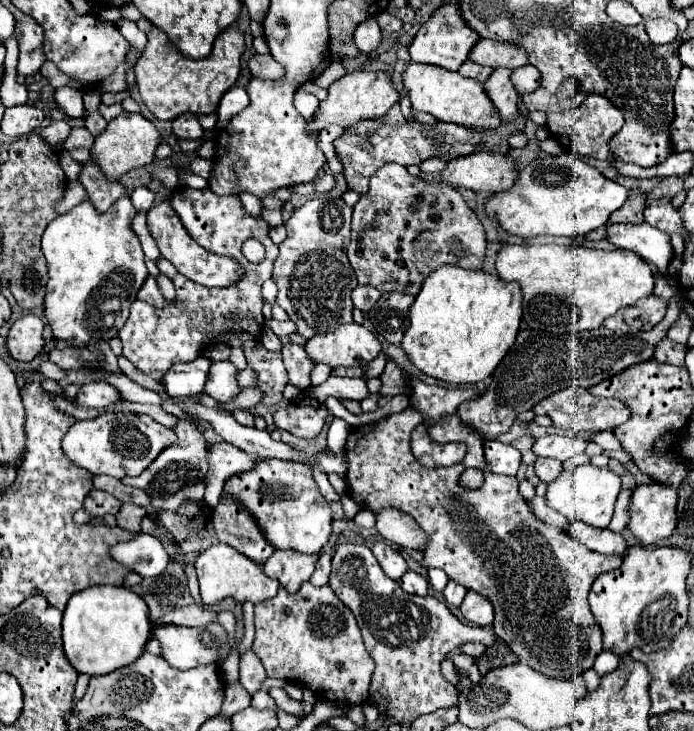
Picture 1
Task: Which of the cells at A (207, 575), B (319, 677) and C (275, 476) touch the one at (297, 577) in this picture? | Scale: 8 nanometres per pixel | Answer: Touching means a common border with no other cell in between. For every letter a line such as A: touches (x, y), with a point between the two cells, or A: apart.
A: touches (270, 577)
B: touches (294, 591)
C: touches (297, 550)

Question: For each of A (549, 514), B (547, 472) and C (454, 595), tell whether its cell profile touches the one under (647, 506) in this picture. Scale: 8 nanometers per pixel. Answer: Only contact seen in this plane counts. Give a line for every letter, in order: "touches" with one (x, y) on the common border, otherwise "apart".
A: apart
B: apart
C: apart

